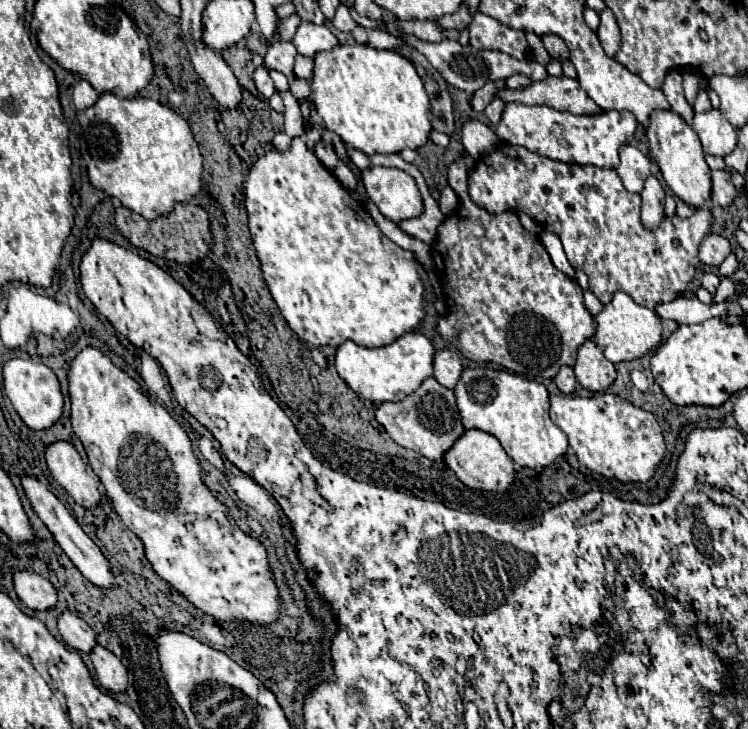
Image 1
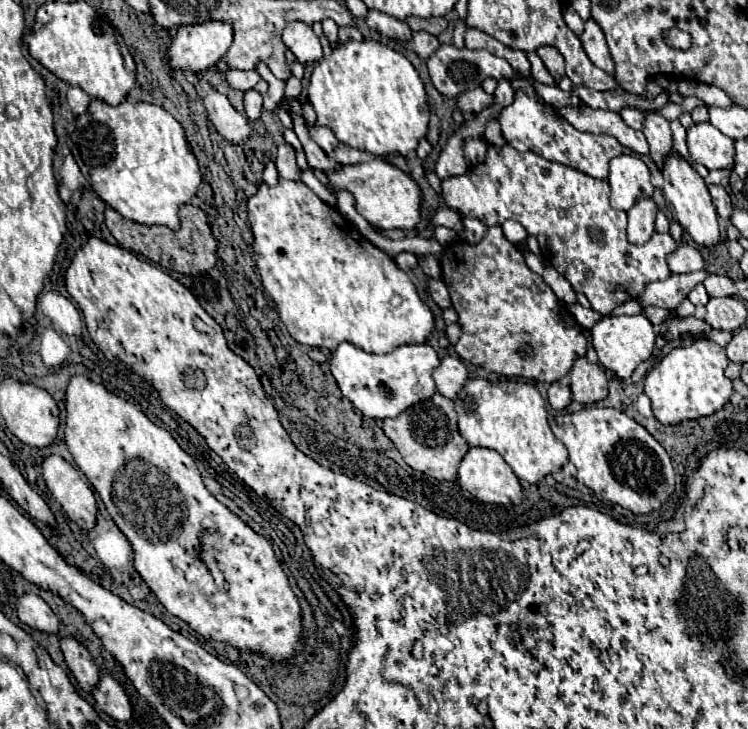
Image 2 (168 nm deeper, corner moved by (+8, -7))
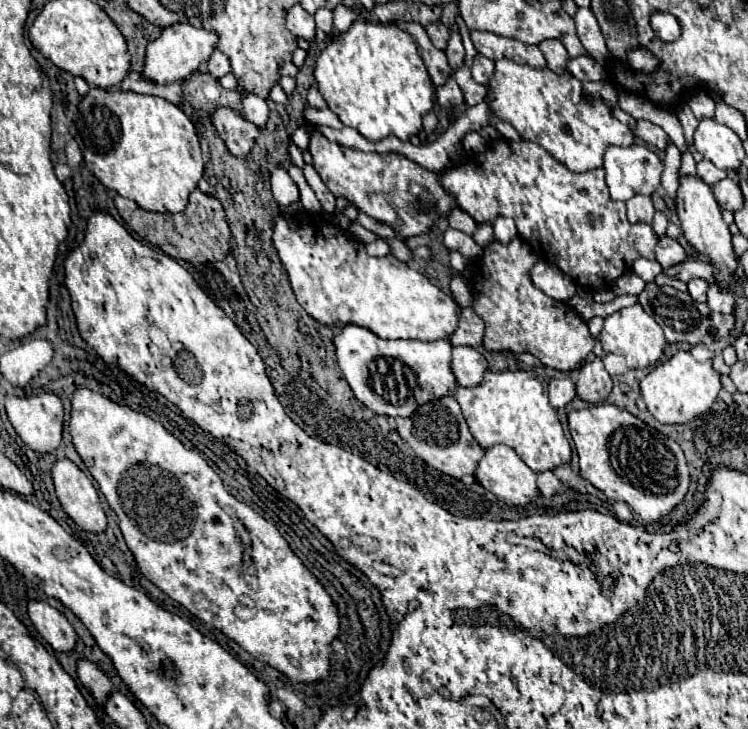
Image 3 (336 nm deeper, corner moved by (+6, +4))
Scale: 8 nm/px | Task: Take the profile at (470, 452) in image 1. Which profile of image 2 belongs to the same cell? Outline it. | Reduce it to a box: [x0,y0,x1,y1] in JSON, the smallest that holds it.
[457,447,523,505]

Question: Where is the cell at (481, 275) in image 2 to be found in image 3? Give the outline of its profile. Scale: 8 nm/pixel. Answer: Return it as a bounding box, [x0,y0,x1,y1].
[471,238,595,372]

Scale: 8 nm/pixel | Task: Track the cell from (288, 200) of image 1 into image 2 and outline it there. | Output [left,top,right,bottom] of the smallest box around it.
[247,177,435,353]

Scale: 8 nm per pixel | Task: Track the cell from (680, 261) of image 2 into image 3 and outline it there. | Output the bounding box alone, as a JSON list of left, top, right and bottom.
[655,236,685,268]

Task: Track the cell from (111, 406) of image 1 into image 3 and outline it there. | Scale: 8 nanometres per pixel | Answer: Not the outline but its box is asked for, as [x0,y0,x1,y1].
[69,388,339,684]

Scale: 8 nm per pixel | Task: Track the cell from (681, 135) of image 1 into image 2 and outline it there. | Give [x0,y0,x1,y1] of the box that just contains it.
[661,151,721,247]

